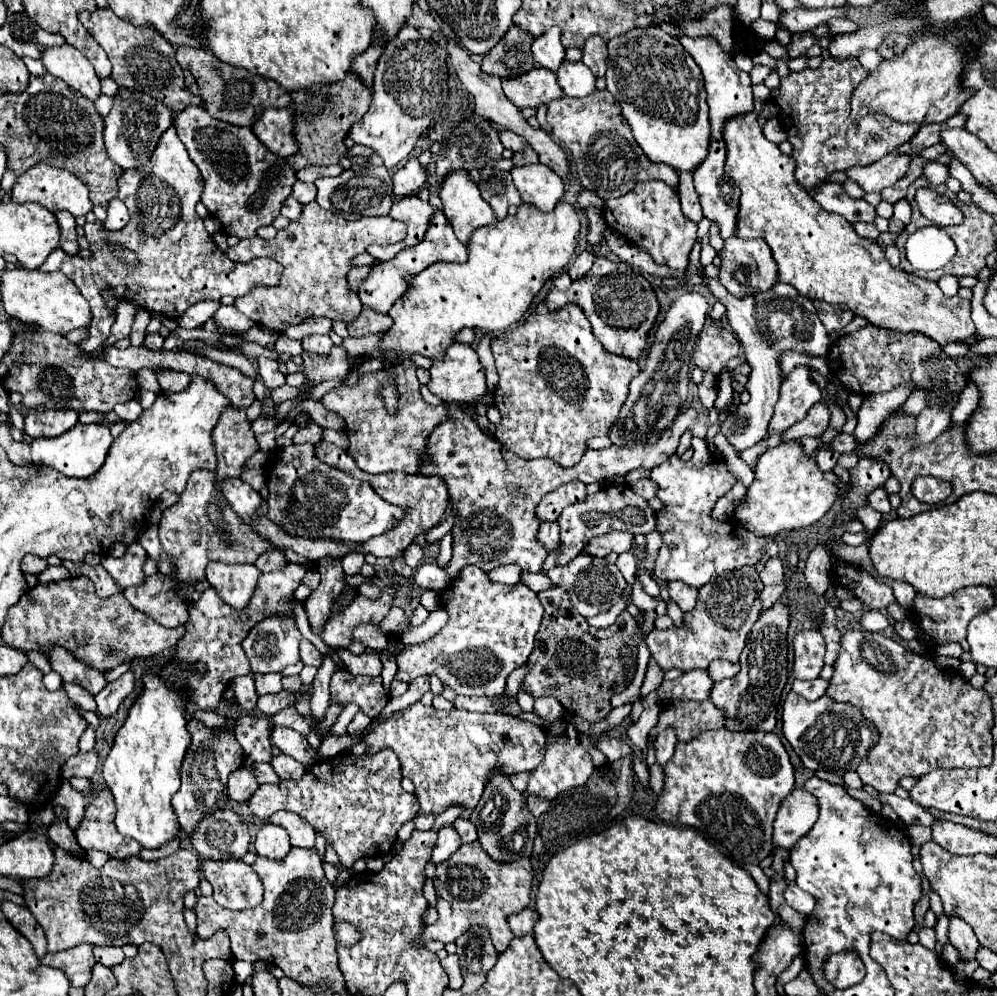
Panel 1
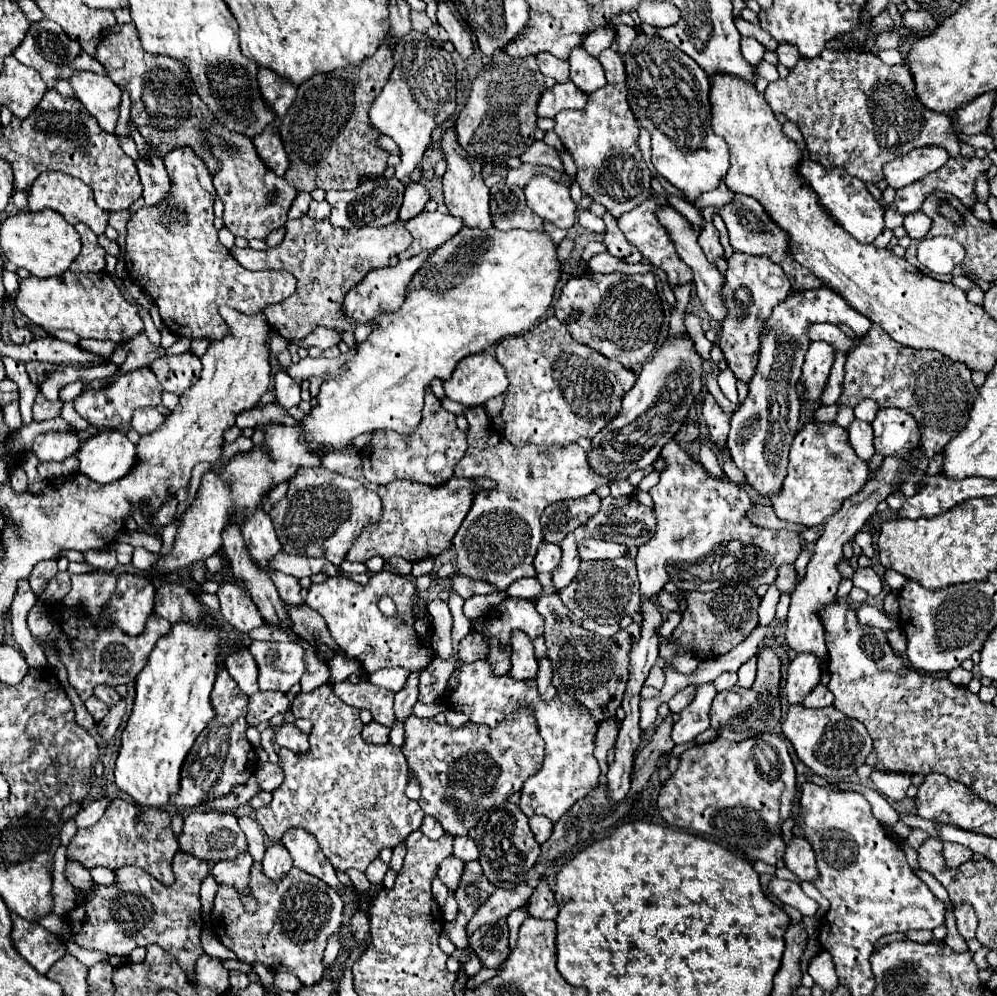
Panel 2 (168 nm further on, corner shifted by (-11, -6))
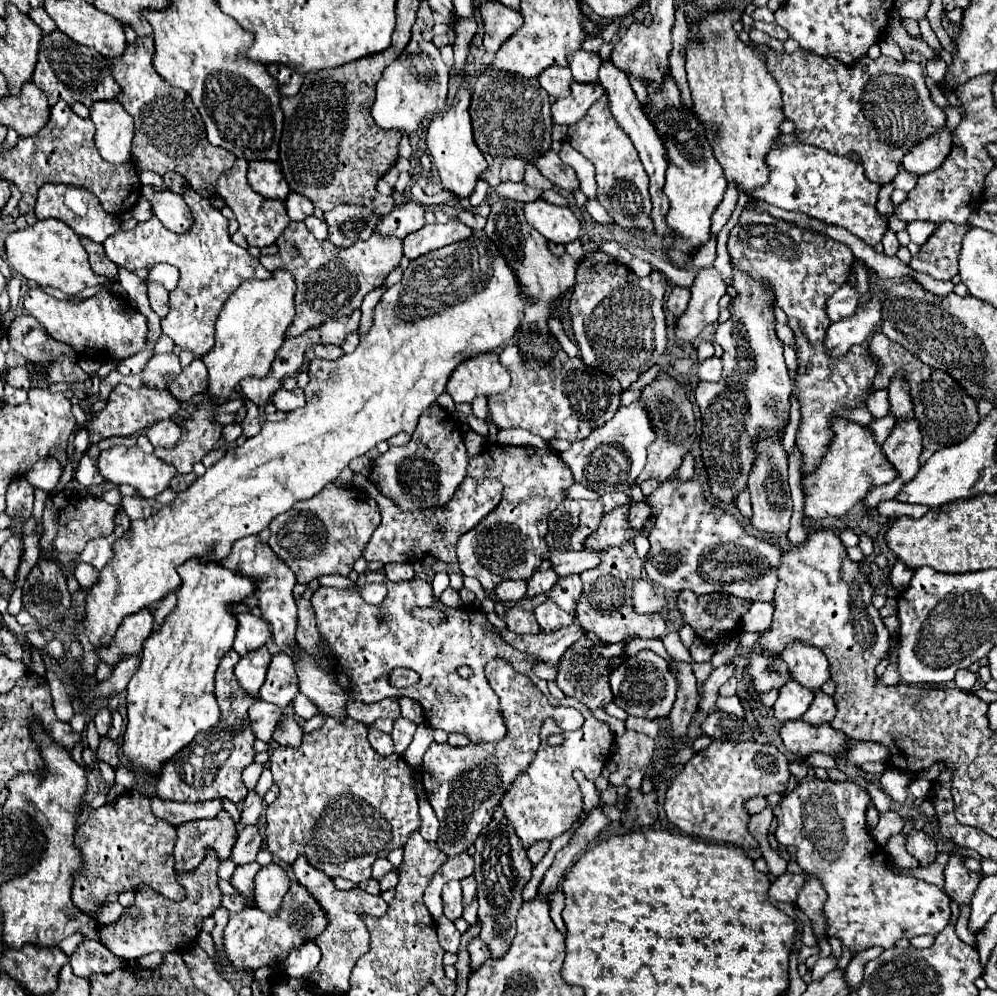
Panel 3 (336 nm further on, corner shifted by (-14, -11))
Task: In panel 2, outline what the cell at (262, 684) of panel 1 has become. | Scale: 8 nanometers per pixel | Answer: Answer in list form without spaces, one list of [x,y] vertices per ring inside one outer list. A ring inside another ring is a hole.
[[[259,691],[249,697],[247,703],[247,723],[257,727],[263,721],[269,721],[277,713],[289,711],[289,697],[279,691]]]

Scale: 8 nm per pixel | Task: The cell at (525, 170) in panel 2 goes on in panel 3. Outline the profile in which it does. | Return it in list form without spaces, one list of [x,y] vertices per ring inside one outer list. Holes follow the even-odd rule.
[[[506,182],[506,184],[500,184],[496,188],[496,192],[502,198],[510,198],[510,200],[516,200],[516,202],[532,202],[532,200],[540,198],[544,190],[528,186],[526,182]]]

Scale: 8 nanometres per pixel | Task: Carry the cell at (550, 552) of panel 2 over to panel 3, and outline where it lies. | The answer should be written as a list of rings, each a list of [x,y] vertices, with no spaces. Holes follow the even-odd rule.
[[[538,568],[538,572],[534,572],[534,576],[528,580],[526,598],[532,598],[532,596],[536,596],[540,592],[550,590],[556,584],[556,580],[558,580],[558,574],[554,574],[552,568],[548,568],[548,570],[540,570]]]

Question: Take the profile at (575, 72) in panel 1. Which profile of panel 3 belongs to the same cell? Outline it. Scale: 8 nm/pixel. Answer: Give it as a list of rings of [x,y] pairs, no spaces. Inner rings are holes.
[[[578,50],[570,56],[570,70],[576,82],[582,84],[596,84],[598,82],[598,68],[602,66],[602,60],[598,54],[594,52],[586,52],[586,50]]]

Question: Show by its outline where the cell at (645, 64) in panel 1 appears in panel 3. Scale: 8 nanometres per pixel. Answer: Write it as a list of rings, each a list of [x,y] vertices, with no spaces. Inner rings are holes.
[[[666,72],[666,84],[662,84],[662,88],[650,88],[650,84],[644,86],[648,90],[648,102],[644,104],[644,112],[654,124],[656,132],[662,136],[668,156],[664,194],[670,200],[670,212],[666,216],[666,222],[678,236],[682,236],[668,238],[670,260],[676,266],[684,266],[690,252],[698,250],[710,238],[710,216],[718,208],[728,182],[724,178],[722,166],[718,164],[718,160],[714,160],[702,122],[690,108],[682,104],[682,94],[672,74]]]

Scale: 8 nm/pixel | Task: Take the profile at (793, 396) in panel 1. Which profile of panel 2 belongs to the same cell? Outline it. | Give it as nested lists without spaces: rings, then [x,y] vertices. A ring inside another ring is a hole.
[[[813,341],[805,355],[801,381],[805,385],[805,401],[811,401],[809,407],[815,411],[821,401],[821,393],[825,391],[829,371],[835,359],[835,349],[827,341]]]

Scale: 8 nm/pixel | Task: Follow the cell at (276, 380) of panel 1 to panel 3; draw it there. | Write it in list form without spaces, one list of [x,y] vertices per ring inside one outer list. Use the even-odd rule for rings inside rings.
[[[278,388],[272,396],[272,402],[278,410],[282,412],[292,412],[296,408],[302,408],[302,404],[306,404],[304,400],[304,390],[302,388],[294,388],[294,390],[286,390],[286,388]]]

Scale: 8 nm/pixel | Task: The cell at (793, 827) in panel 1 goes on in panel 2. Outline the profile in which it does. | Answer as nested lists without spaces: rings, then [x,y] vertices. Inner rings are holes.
[[[791,839],[785,851],[785,867],[799,877],[799,881],[813,883],[819,877],[815,853],[805,839]]]

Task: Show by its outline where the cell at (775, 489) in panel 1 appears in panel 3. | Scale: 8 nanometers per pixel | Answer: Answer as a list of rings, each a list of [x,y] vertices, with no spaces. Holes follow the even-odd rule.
[[[834,418],[830,428],[834,428],[834,440],[830,440],[830,448],[822,458],[822,464],[802,478],[804,516],[810,520],[844,516],[854,504],[862,500],[862,496],[866,496],[870,486],[882,486],[896,478],[892,464],[886,460],[882,448],[874,444],[868,428],[838,418]]]

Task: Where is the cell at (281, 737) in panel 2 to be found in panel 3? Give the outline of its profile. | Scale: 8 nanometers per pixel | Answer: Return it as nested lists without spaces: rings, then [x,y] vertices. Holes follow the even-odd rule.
[[[286,716],[280,722],[278,730],[274,732],[274,740],[280,746],[292,746],[292,748],[298,748],[298,744],[302,744],[302,736],[304,736],[304,732],[302,732],[300,724],[296,722],[296,718],[290,718],[290,716]]]

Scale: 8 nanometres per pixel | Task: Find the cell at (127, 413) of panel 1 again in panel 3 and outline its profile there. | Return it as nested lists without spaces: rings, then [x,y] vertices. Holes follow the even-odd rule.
[[[162,420],[152,424],[146,430],[146,436],[154,444],[154,448],[172,448],[180,438],[180,426],[176,426],[172,420]]]

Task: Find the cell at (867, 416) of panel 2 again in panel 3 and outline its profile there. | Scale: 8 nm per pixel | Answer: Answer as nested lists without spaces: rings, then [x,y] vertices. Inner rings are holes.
[[[878,390],[878,392],[872,392],[868,398],[866,398],[866,408],[868,412],[874,416],[874,418],[884,418],[890,410],[888,406],[888,392],[886,390]]]

